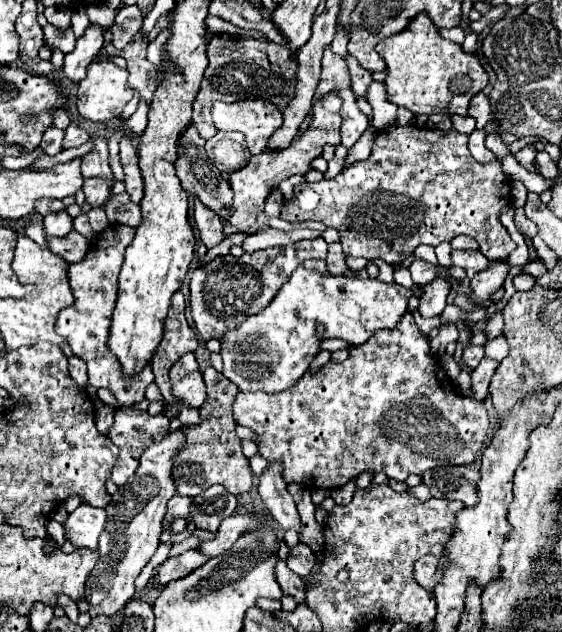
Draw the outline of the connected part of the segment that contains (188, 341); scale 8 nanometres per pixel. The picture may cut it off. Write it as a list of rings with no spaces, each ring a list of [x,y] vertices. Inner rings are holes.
[[[176,291],[172,297],[172,307],[168,311],[168,319],[164,321],[164,339],[160,341],[160,347],[156,349],[156,355],[152,357],[152,369],[156,375],[156,385],[164,397],[164,403],[176,403],[176,397],[172,395],[172,383],[168,379],[170,367],[188,351],[196,351],[198,337],[192,331],[192,327],[186,321],[184,315],[186,303],[184,295]]]

